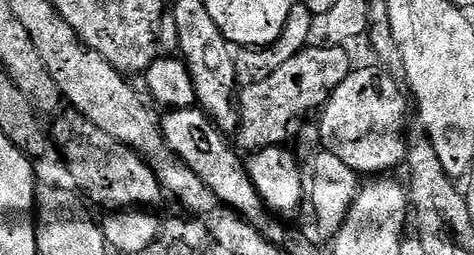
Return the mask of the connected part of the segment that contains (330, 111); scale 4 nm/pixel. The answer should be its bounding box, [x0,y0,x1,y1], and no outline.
[318,65,410,176]

